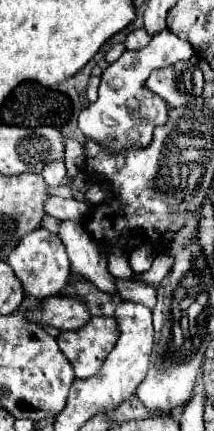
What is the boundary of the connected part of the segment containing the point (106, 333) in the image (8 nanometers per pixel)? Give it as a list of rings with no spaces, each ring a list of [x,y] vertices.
[[[93,317],[89,325],[75,331],[61,331],[57,343],[71,361],[79,379],[93,377],[117,341],[117,325],[111,317]]]

